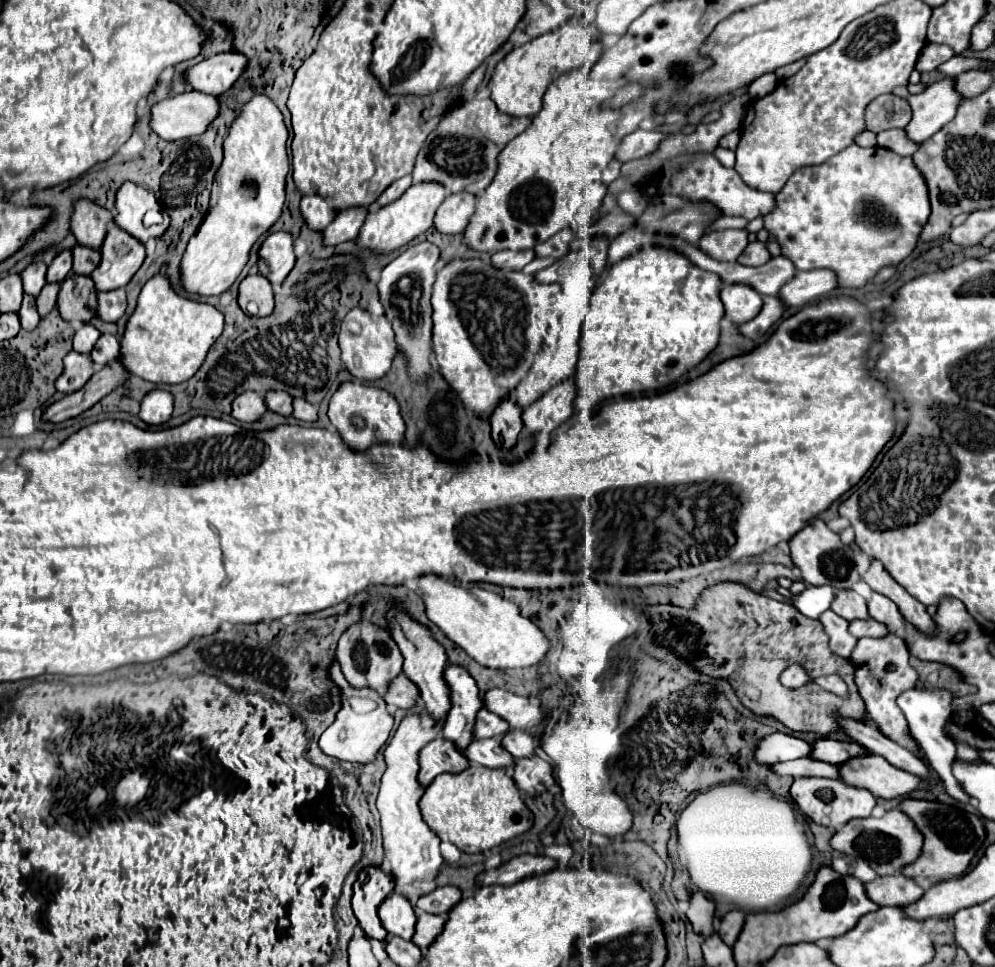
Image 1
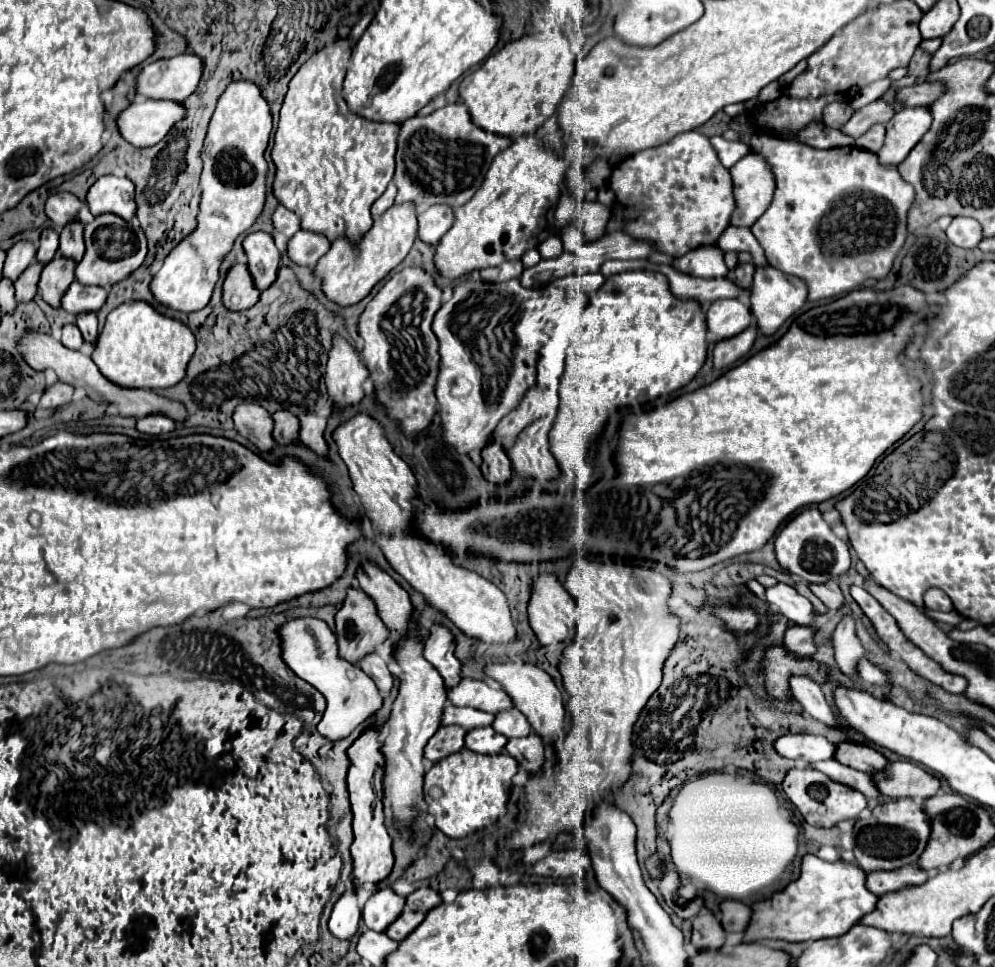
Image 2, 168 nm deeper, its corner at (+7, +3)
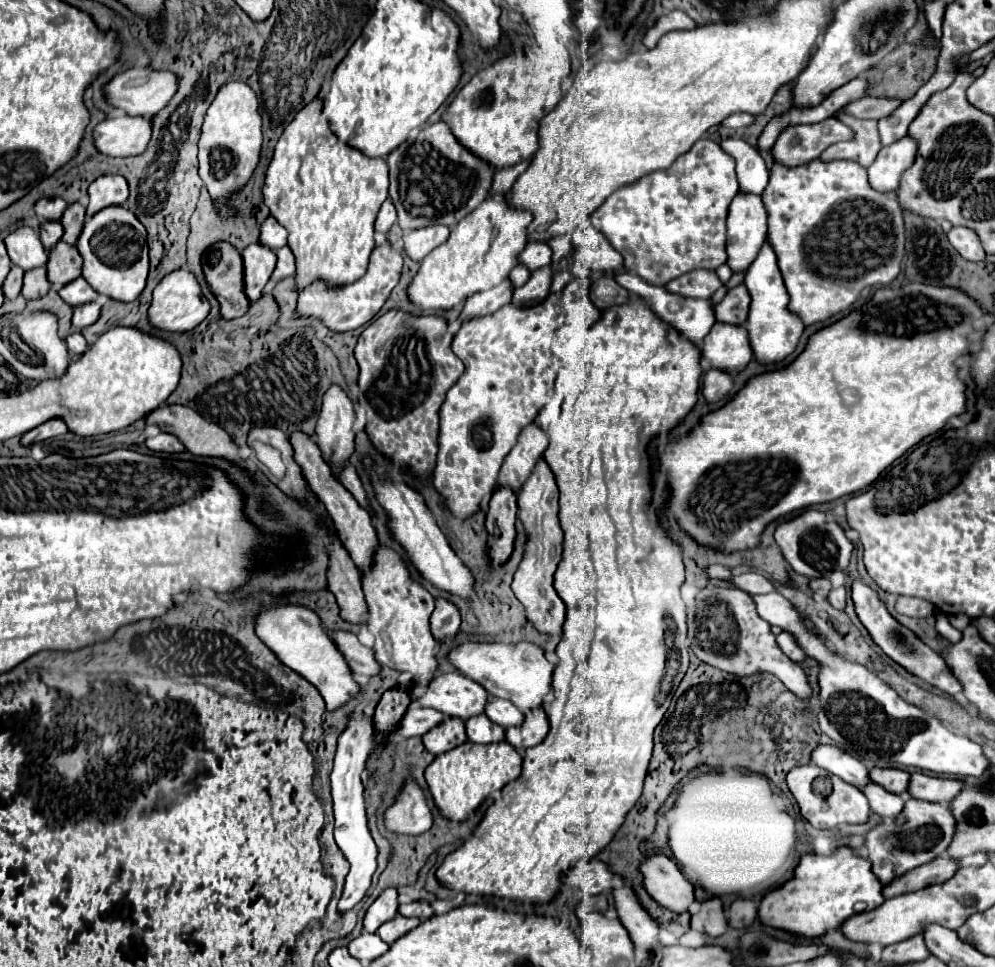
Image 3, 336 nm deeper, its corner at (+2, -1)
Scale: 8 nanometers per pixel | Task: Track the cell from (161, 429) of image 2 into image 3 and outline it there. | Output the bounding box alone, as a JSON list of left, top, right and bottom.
[145,432,185,452]

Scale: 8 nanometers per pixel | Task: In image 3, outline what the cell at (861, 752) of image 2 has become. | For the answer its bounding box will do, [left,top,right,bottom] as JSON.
[869,768,909,794]

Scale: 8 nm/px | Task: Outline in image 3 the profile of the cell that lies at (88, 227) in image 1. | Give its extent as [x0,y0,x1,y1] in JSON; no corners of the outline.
[35,198,69,220]

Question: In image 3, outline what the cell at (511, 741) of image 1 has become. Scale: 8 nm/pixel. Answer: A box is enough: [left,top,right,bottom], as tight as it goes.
[485,698,525,728]

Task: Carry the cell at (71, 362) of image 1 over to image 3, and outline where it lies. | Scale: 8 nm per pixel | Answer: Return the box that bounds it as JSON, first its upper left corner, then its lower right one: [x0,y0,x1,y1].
[21,418,69,444]

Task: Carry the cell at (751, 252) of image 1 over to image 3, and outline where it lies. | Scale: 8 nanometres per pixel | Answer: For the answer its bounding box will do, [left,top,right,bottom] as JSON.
[715,284,749,324]

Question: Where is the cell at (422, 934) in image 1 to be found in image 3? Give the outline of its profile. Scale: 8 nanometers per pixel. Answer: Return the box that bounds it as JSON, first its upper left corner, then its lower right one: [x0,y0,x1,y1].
[377,916,421,944]

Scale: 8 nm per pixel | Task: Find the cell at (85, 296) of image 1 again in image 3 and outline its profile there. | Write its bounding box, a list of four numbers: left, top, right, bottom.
[47,242,83,290]

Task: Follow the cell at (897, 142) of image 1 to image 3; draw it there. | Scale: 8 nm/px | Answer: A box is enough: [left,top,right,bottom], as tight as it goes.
[821,110,881,166]

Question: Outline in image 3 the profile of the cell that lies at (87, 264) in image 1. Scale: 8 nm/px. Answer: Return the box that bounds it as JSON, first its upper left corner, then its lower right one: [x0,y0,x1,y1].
[61,204,85,246]

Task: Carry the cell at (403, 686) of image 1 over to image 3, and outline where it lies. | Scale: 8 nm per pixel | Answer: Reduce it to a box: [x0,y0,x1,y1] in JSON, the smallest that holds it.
[333,632,381,680]

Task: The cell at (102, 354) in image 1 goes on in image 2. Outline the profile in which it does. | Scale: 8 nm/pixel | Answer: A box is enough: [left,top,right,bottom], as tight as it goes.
[76,314,98,344]

